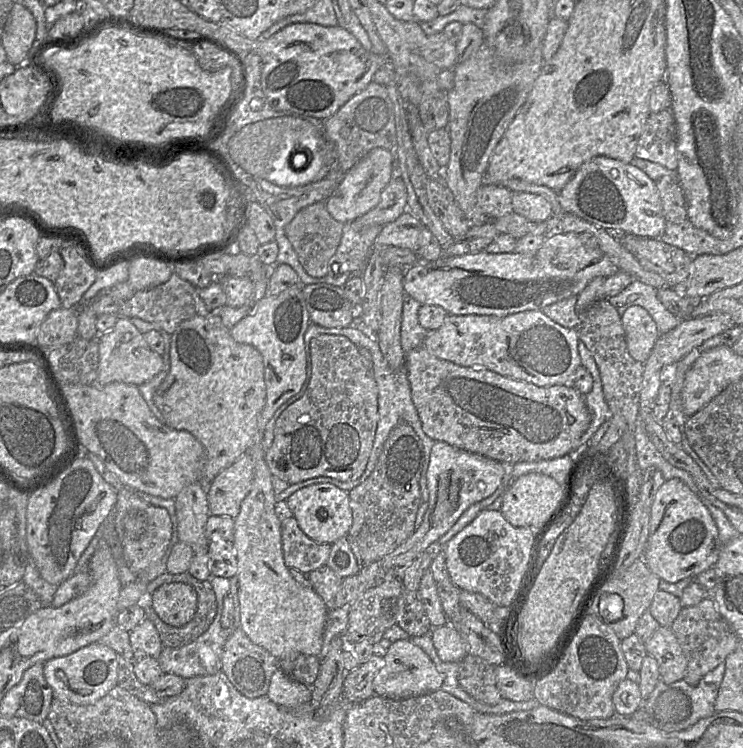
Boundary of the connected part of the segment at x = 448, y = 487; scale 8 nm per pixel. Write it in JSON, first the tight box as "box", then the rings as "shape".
{"box":[358,442,504,588],"shape":[[[435,442],[429,454],[426,472],[429,492],[428,507],[419,528],[401,545],[381,560],[364,564],[358,575],[369,588],[381,583],[386,577],[400,575],[402,570],[422,552],[431,551],[434,555],[440,550],[439,539],[457,522],[461,515],[473,504],[492,495],[502,482],[504,467],[501,462],[467,452],[445,442]]]}

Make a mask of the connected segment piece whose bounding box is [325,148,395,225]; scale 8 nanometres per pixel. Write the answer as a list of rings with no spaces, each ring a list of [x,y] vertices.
[[[375,148],[343,175],[336,190],[325,202],[330,215],[345,225],[350,224],[376,207],[382,191],[392,179],[394,156],[395,152],[393,151],[385,148]]]

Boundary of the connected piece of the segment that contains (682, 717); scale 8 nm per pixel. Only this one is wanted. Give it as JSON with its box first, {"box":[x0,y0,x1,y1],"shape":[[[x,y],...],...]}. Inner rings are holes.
{"box":[642,663,725,732],"shape":[[[725,663],[707,673],[697,685],[690,685],[684,679],[673,684],[659,680],[653,692],[642,703],[649,715],[649,723],[664,732],[678,732],[692,727],[701,719],[711,717],[715,711],[716,698],[725,674]]]}

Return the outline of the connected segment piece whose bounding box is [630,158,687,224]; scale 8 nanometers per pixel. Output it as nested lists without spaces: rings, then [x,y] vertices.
[[[643,159],[630,162],[656,182],[666,222],[680,224],[687,219],[686,201],[676,173],[664,166]]]

